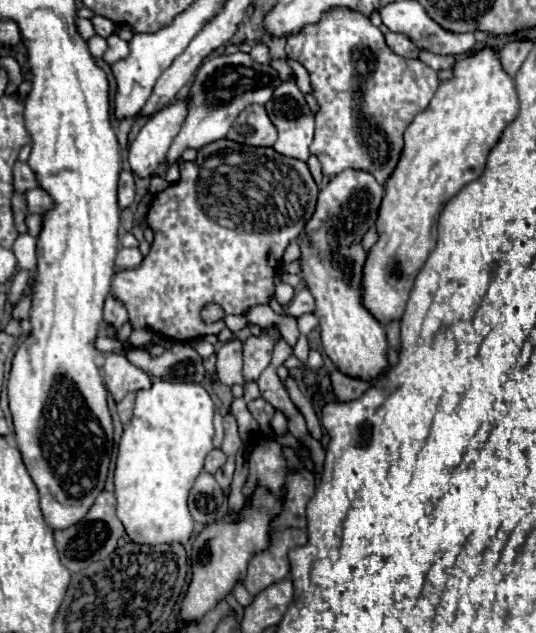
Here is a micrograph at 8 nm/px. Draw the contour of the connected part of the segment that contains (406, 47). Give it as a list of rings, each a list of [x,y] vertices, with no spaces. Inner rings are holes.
[[[388,32],[386,34],[386,44],[390,46],[392,52],[400,54],[400,56],[406,56],[406,58],[418,58],[420,54],[420,48],[404,34],[400,32]]]

